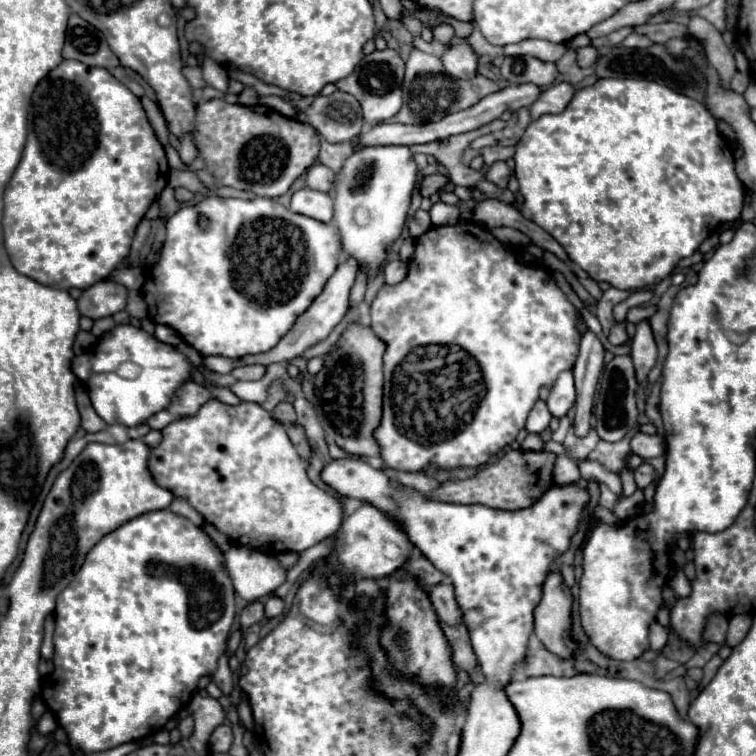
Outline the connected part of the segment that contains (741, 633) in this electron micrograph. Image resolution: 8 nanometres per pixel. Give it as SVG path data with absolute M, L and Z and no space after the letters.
M733 615L729 619L729 631L727 631L727 645L735 647L743 641L751 627L751 615Z

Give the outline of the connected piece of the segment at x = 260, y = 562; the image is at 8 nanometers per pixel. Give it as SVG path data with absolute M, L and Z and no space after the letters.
M237 545L225 551L223 557L235 593L245 601L263 599L285 581L285 569L279 561L261 551Z

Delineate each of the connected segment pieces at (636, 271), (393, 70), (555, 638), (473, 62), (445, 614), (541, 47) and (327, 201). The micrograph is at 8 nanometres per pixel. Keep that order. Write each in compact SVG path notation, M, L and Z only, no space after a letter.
M639 77L601 78L593 85L575 93L571 103L559 115L543 115L537 121L531 121L525 129L521 141L515 151L515 175L519 184L519 193L523 195L522 215L551 233L567 251L569 259L575 261L583 271L589 273L595 281L607 281L617 289L637 291L641 287L649 287L671 275L673 267L683 257L691 257L701 241L725 221L735 221L741 215L745 203L745 185L739 183L733 167L733 153L725 139L719 135L717 119L709 113L703 103L695 103L695 99L687 99L687 95L679 95L671 91L671 87L663 87L661 83L651 83Z
M383 49L383 51L373 51L371 55L365 55L363 61L353 69L351 75L345 79L337 81L337 89L353 95L361 107L363 107L363 117L369 123L381 123L385 119L391 119L399 107L401 107L401 83L403 83L403 71L405 71L405 61L399 57L395 49Z
M551 573L543 585L543 599L535 609L535 635L561 659L569 659L579 651L571 637L571 605L573 595L565 593L561 573Z
M467 41L449 45L445 49L445 53L441 55L441 61L443 61L443 67L447 69L447 73L457 79L473 79L477 75L479 55Z
M439 583L429 587L429 599L435 607L437 617L447 625L459 625L461 623L461 609L455 601L453 585L451 583Z
M525 39L521 43L515 45L505 45L503 47L505 55L509 57L537 57L541 61L559 61L561 55L567 51L567 47L563 43L551 43L551 41L543 41L543 39Z
M299 189L291 197L291 211L299 215L307 215L321 223L329 223L333 217L333 199L323 191Z

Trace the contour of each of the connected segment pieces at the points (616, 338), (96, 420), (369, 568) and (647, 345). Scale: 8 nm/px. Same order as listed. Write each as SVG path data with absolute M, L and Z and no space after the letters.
M617 323L611 333L609 333L609 343L611 345L623 345L627 341L627 333L625 333L625 323Z
M77 387L77 407L81 413L81 427L87 433L97 433L97 431L107 429L107 423L103 423L103 419L95 413L85 387Z
M363 503L351 515L343 519L341 533L337 537L337 553L329 563L323 563L323 569L329 573L327 581L333 589L343 585L347 579L363 579L363 577L389 577L399 567L407 563L411 557L411 541L401 525L379 511L371 503Z
M647 319L637 325L635 337L631 341L631 357L633 357L635 371L637 371L637 381L643 381L657 359L657 345L655 345Z

